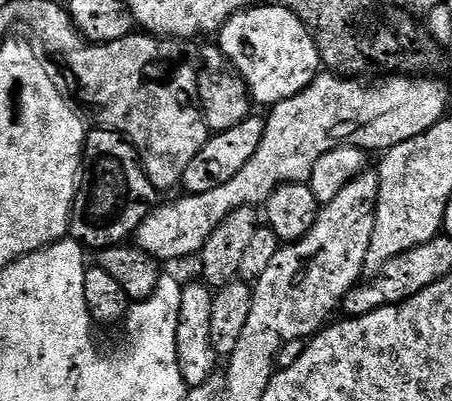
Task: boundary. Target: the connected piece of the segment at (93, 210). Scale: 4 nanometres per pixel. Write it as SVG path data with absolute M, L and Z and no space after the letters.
M96 129L86 139L86 186L74 215L71 234L88 249L123 244L135 236L143 219L152 212L152 198L157 195L144 171L141 152L120 132Z

